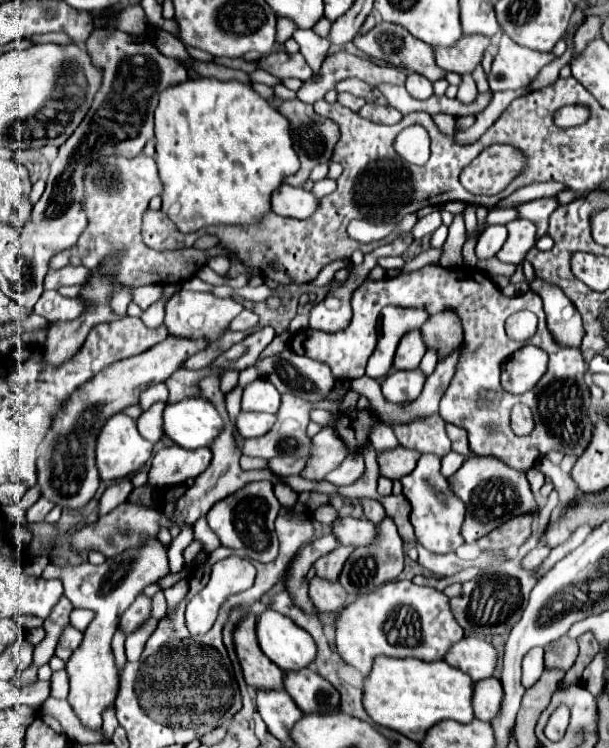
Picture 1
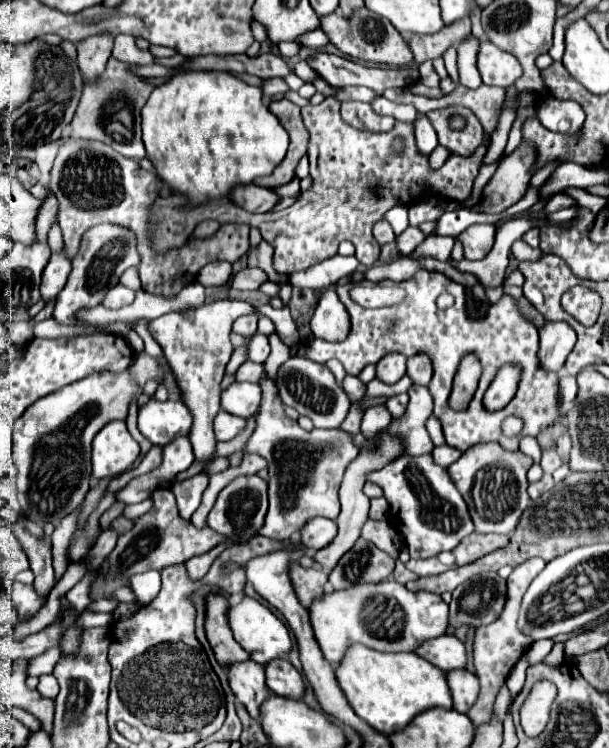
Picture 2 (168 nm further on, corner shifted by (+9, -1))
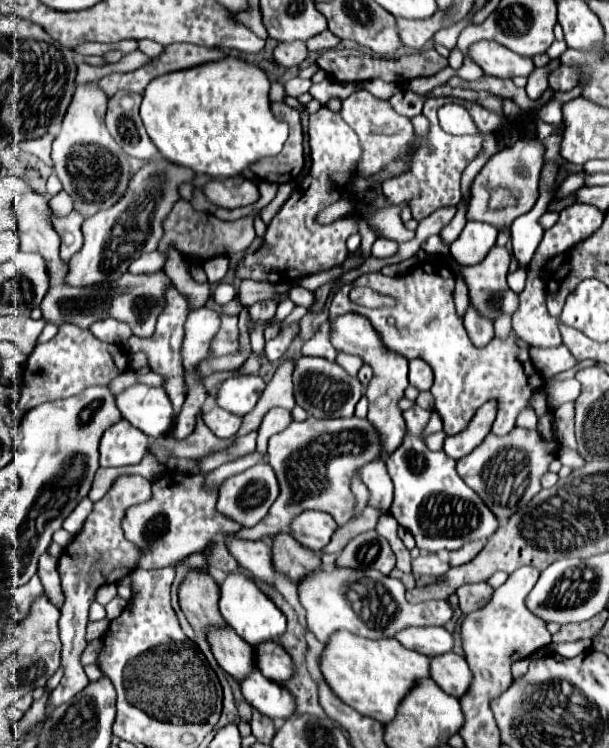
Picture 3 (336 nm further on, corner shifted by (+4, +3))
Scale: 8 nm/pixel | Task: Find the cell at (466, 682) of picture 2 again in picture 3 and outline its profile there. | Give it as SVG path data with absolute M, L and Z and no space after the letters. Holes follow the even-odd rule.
M454 652L434 656L434 660L430 662L430 676L446 694L454 698L462 698L472 682L468 662Z

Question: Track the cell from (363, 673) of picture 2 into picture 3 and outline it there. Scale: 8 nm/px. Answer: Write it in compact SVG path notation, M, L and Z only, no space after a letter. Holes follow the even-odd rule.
M350 632L332 634L322 652L320 668L324 680L342 702L382 724L396 718L400 702L422 678L430 678L430 658L424 654L406 650L396 638L368 640Z

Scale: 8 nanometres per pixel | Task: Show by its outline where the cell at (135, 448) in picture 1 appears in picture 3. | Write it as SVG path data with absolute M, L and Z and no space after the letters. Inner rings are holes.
M128 420L112 424L100 440L100 466L138 464L148 450L148 438Z

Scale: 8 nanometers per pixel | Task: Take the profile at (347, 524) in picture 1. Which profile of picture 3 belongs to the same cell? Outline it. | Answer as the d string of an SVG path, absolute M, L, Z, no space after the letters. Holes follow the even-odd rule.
M314 510L298 514L292 522L294 538L304 548L310 548L314 552L322 550L330 542L336 528L338 528L338 524L334 522L334 518L330 518L330 514L314 512Z

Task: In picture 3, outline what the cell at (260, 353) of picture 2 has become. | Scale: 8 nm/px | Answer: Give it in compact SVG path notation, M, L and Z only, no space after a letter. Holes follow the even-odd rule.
M292 324L290 328L284 328L278 338L268 340L268 342L266 342L266 358L268 358L270 362L282 360L282 356L286 354L286 350L288 350L288 346L292 344L292 340L294 340L296 334L298 334L298 324Z

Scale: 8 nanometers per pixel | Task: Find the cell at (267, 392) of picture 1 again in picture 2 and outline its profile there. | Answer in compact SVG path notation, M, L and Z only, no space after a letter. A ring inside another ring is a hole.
M233 382L221 392L221 408L229 414L249 418L259 410L261 388L251 382Z

